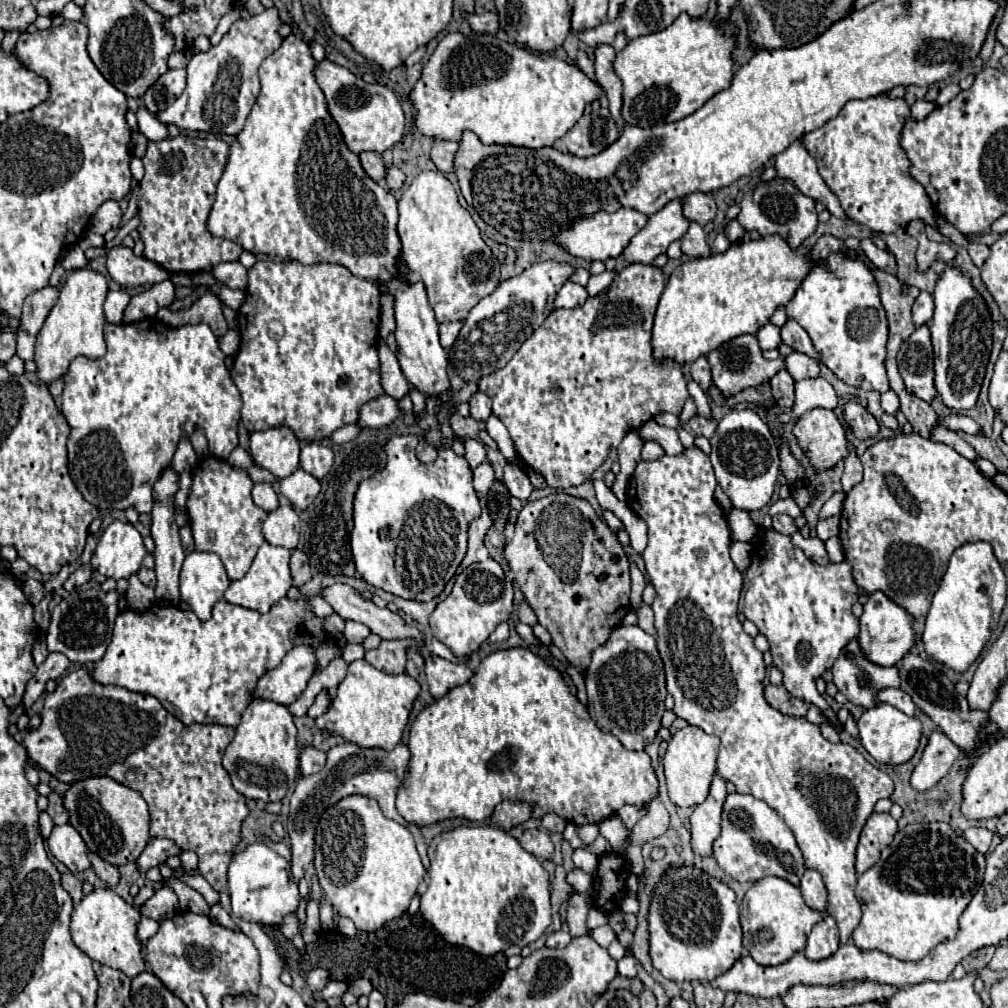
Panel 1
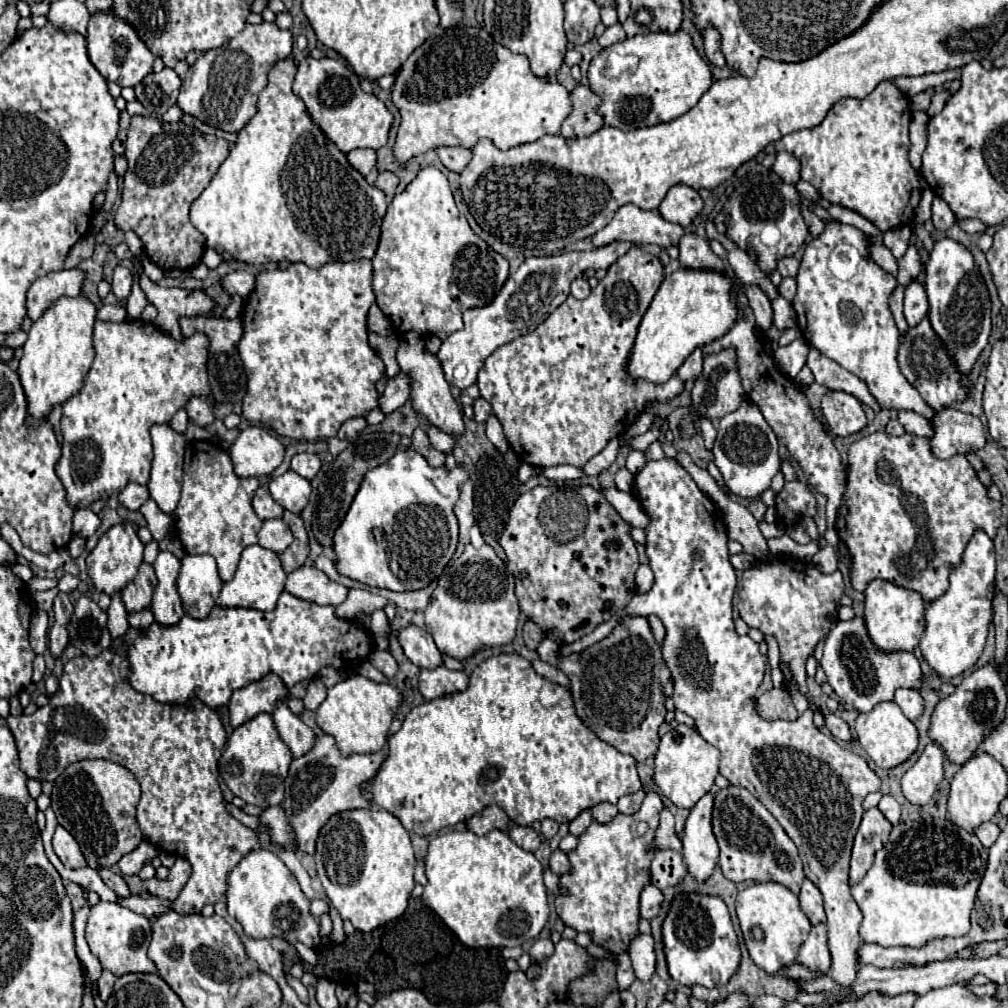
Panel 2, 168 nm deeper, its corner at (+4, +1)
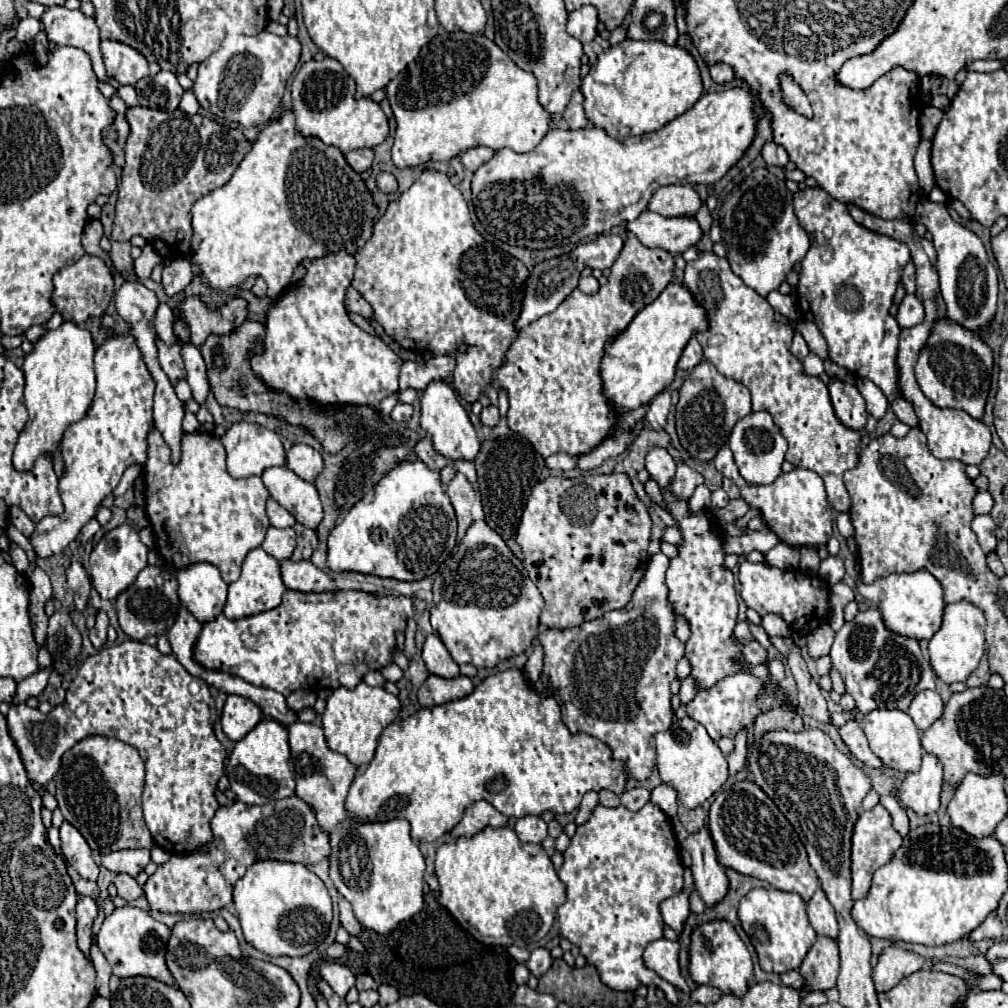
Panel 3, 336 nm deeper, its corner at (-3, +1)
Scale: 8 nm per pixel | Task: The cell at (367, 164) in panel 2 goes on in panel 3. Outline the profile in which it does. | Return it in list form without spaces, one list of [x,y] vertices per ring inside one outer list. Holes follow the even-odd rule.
[[[360,148],[360,150],[352,150],[346,154],[348,164],[356,170],[356,172],[364,172],[372,166],[374,162],[374,150],[372,148]]]

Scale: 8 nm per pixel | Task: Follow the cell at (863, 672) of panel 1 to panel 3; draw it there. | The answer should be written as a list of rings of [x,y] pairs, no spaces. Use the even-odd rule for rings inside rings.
[[[876,608],[858,612],[852,622],[846,622],[834,638],[830,650],[832,668],[840,672],[846,692],[856,700],[860,712],[868,714],[876,708],[908,710],[912,698],[922,690],[934,690],[936,674],[922,656],[918,640],[890,632]]]

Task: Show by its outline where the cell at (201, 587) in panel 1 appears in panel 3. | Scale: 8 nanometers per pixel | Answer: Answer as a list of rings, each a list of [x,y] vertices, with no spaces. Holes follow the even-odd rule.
[[[210,562],[190,564],[190,566],[182,568],[182,570],[178,570],[176,578],[178,578],[180,602],[194,614],[194,618],[198,622],[210,622],[222,612],[222,608],[226,604],[226,588],[228,588],[228,584],[222,580],[220,570],[214,564],[210,564]]]

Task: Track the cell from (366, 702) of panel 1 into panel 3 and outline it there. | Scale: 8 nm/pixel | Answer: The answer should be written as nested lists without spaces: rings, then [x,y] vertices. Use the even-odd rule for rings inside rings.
[[[360,682],[356,688],[338,688],[326,702],[326,710],[322,712],[322,728],[328,738],[328,746],[334,752],[348,756],[348,760],[356,766],[366,766],[372,762],[378,738],[382,730],[396,720],[400,714],[400,700],[394,694],[388,694],[384,688],[372,688]]]

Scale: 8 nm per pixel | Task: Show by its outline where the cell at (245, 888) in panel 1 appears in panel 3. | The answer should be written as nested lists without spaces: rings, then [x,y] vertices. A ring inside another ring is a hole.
[[[258,860],[234,886],[234,904],[244,938],[268,956],[304,956],[328,934],[332,902],[322,880],[302,864]]]

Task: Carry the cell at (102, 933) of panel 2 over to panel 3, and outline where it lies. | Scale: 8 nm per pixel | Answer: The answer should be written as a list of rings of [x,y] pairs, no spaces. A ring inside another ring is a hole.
[[[122,906],[122,908],[114,908],[114,912],[104,918],[104,924],[98,932],[98,948],[112,966],[112,972],[120,978],[150,976],[160,982],[174,984],[174,978],[164,962],[168,936],[170,936],[170,928],[154,920],[146,910],[136,906]]]

